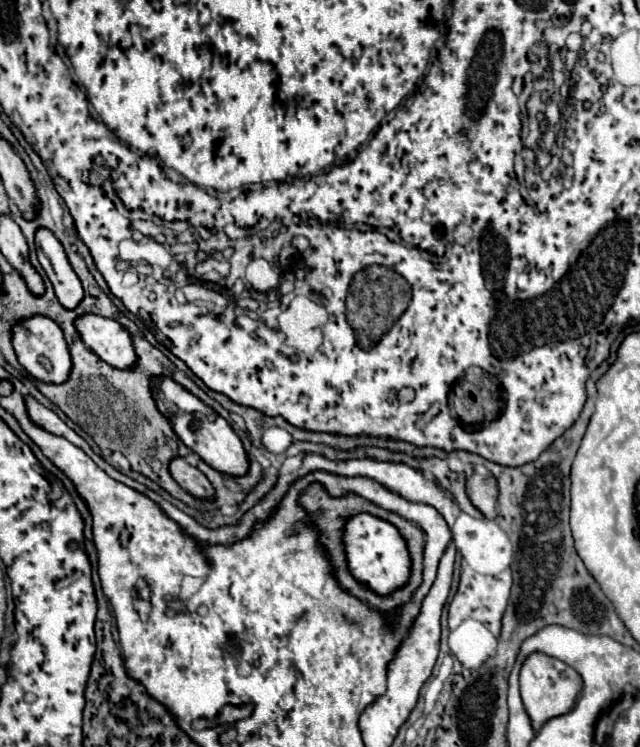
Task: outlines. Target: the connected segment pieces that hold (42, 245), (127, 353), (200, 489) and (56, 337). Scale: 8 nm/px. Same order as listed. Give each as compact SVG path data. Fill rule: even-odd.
M40 229L36 233L36 251L40 265L54 285L60 305L76 309L80 305L80 299L84 299L84 289L66 259L62 243L48 229Z
M84 315L76 319L76 329L82 341L108 365L114 369L132 369L138 361L132 347L132 337L126 327L114 319L100 315Z
M176 457L170 463L170 473L176 479L176 483L184 491L188 491L192 497L206 499L206 501L216 499L216 493L214 493L212 483L208 483L208 479L196 467L190 467L182 457Z
M36 315L14 327L14 349L20 365L38 381L44 383L64 383L72 371L72 357L64 339L62 329L48 317Z

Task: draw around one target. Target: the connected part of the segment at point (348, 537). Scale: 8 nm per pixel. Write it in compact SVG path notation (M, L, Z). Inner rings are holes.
M368 513L356 515L346 523L344 543L346 543L348 565L350 565L352 575L358 581L366 583L374 593L388 595L408 581L410 555L406 549L406 541L400 537L400 533L396 531L394 525L390 525L378 517L372 517Z

